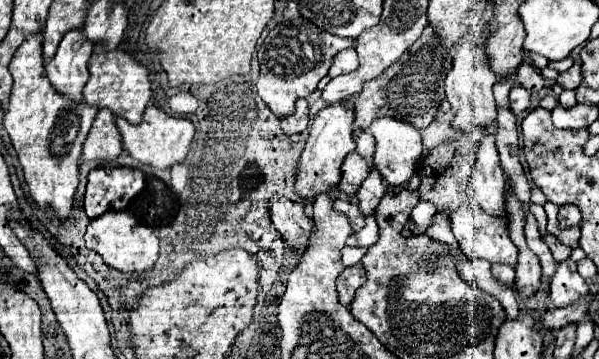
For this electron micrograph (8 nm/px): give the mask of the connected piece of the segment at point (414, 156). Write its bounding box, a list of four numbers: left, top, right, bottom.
[370,119,424,187]

